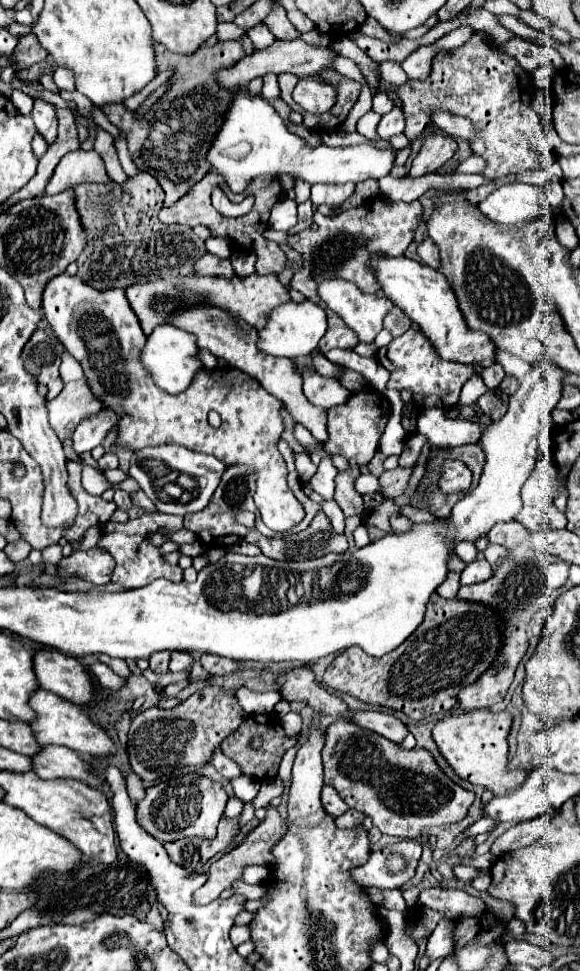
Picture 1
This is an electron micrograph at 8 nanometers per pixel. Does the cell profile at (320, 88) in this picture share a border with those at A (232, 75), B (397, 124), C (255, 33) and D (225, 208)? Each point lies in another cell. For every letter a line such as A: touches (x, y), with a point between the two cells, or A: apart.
A: touches (309, 73)
B: apart
C: apart
D: apart

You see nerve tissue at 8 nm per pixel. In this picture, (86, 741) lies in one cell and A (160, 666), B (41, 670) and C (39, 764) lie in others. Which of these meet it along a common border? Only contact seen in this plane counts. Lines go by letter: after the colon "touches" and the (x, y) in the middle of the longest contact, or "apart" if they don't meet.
A: apart
B: touches (60, 696)
C: touches (65, 746)

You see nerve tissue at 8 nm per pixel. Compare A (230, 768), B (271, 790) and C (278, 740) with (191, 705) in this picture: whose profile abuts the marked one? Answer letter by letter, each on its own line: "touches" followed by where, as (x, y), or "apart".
A: touches (213, 753)
B: apart
C: touches (232, 734)

